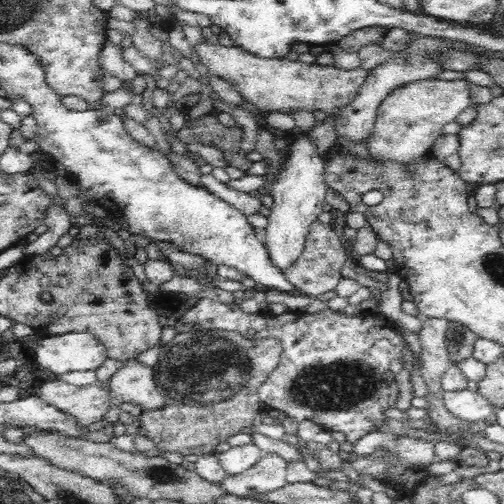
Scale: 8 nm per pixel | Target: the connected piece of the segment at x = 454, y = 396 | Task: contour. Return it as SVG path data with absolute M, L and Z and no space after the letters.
M467 389L460 392L445 392L443 400L453 418L464 422L465 426L472 426L472 422L482 423L480 420L484 422L494 410L486 398Z

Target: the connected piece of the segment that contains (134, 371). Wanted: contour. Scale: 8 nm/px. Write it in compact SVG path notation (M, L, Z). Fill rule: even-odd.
M137 359L125 361L121 369L113 374L107 387L112 392L112 398L141 406L143 411L156 411L165 404L153 367L144 365Z

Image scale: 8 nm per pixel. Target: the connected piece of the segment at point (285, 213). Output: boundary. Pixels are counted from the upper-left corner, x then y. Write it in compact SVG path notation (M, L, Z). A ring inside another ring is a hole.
M306 134L292 138L292 146L288 150L288 164L279 172L276 181L270 184L271 196L274 198L263 240L268 248L268 257L272 265L285 273L303 254L308 230L317 220L325 203L328 188L325 185L324 158L319 154L315 138Z

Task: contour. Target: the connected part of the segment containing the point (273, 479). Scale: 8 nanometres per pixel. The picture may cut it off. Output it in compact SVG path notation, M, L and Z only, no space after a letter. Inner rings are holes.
M265 453L262 458L242 474L229 475L218 482L228 495L237 497L266 494L287 483L288 463L277 454Z

